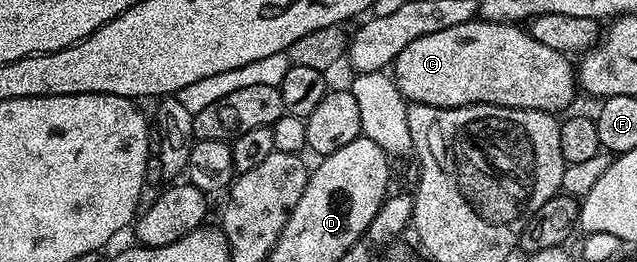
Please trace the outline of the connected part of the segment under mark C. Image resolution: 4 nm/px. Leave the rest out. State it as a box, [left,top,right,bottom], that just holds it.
[392,17,576,113]

